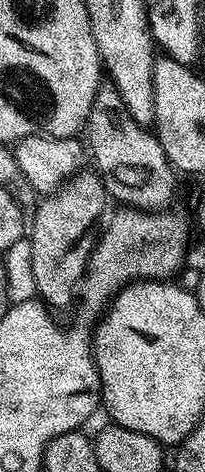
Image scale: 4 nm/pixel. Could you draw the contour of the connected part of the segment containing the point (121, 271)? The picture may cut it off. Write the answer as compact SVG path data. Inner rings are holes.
M118 209L114 216L110 219L110 224L106 227L106 232L101 236L97 236L94 249L90 252L90 259L86 263L86 273L82 276L82 282L80 284L80 303L82 299L82 315L87 319L91 325L99 322L100 316L107 310L108 304L113 300L114 296L126 286L127 283L136 283L139 281L166 281L182 267L182 262L186 259L186 223L178 215L160 215L164 213L151 213L146 209Z

